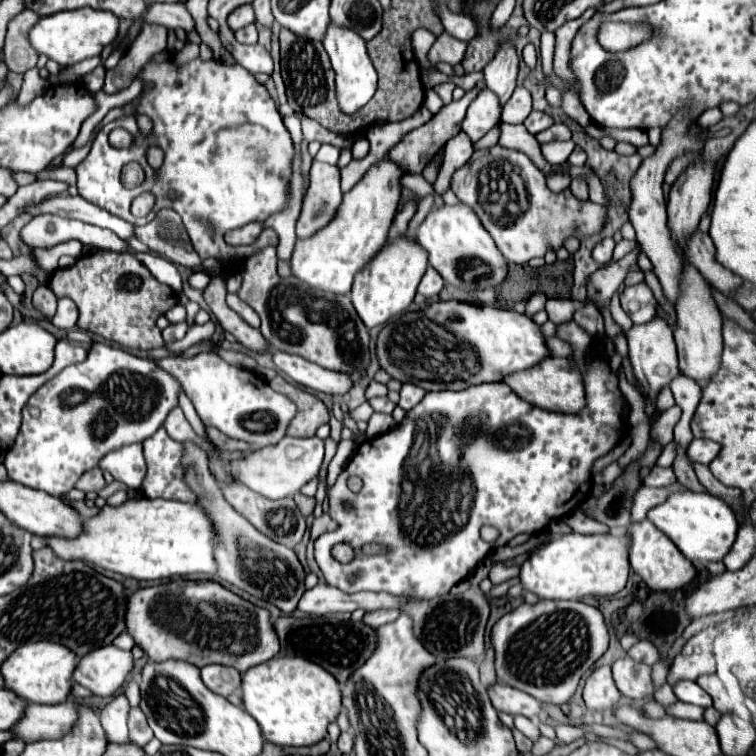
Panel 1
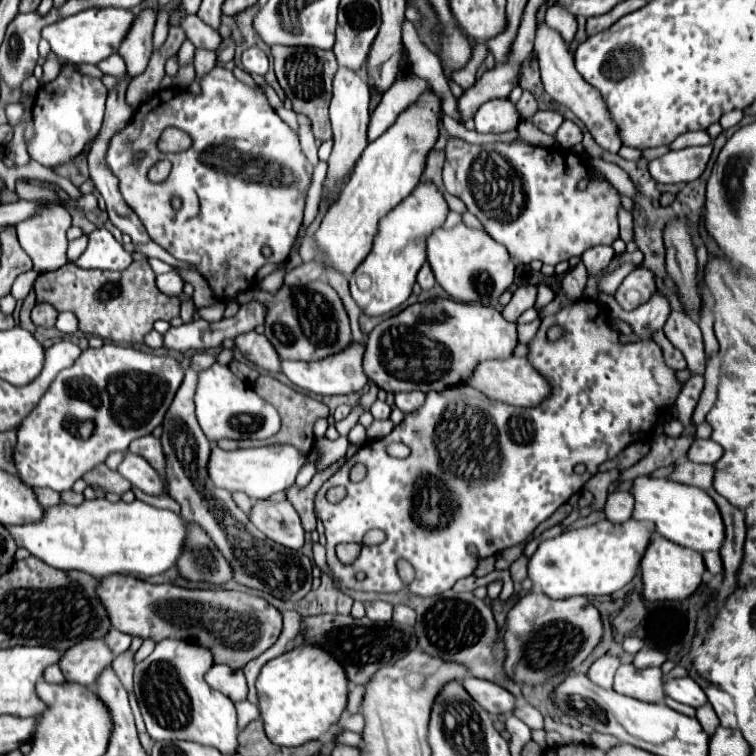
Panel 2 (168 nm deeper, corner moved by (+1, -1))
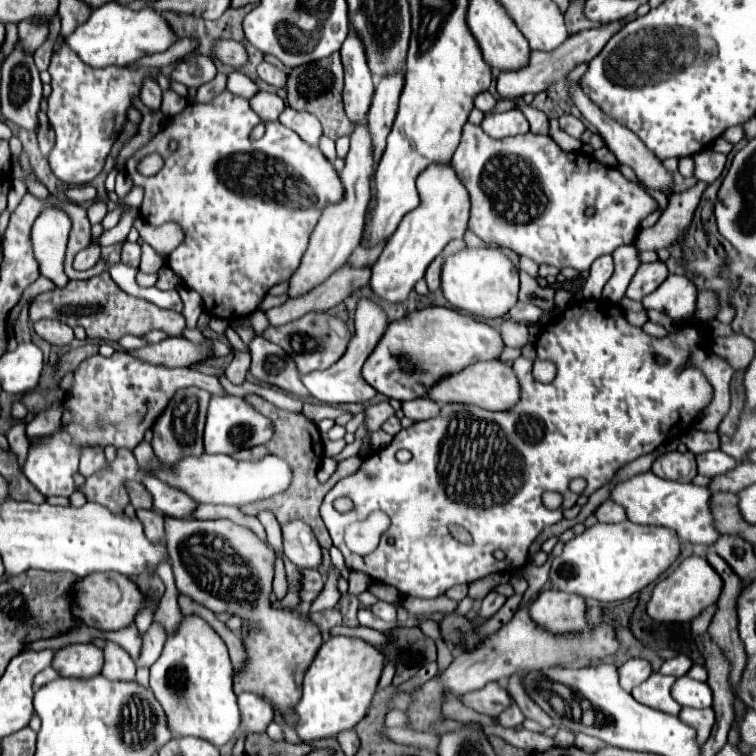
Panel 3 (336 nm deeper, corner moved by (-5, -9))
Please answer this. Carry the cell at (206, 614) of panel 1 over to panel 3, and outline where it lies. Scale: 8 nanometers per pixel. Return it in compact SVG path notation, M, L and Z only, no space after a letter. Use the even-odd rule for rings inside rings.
M97 572L75 584L75 616L79 616L87 626L99 630L121 630L135 622L137 614L147 606L149 596L143 594L137 584L117 572Z

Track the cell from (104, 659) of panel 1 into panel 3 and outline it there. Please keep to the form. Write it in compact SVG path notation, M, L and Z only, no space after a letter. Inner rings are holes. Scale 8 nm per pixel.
M71 644L57 650L51 666L65 678L87 680L91 676L101 674L103 664L103 650L95 644Z

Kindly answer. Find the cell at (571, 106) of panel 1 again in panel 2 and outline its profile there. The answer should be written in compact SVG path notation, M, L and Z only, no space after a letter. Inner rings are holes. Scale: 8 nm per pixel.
M551 6L547 8L547 14L545 14L545 22L555 28L557 32L561 32L563 40L569 44L575 36L575 30L577 30L577 22L575 22L575 16L569 14L563 6Z

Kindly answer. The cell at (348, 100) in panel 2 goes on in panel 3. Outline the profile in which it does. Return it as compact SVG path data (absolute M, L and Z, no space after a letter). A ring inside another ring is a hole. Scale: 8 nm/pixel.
M353 122L353 132L349 134L351 146L345 156L345 168L339 170L339 180L343 184L343 198L335 204L327 204L313 234L309 240L309 248L301 260L301 266L291 276L289 298L301 296L327 280L335 270L339 270L349 254L361 244L361 234L365 226L365 212L371 200L371 176L373 176L373 144L367 122Z

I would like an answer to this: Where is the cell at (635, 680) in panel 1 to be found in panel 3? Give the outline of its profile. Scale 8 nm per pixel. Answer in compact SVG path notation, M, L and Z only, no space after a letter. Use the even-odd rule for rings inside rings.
M655 672L643 684L635 686L631 690L631 696L637 702L651 706L655 710L661 710L661 712L667 712L667 714L679 714L681 706L669 694L673 682L675 682L675 676L663 676L663 674Z

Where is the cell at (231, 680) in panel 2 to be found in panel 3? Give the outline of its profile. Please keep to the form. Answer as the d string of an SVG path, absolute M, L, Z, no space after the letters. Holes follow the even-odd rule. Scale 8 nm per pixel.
M253 692L239 694L237 702L239 702L241 716L243 716L243 724L241 724L239 732L245 732L245 734L265 732L267 724L273 720L271 706L263 698L253 696Z

